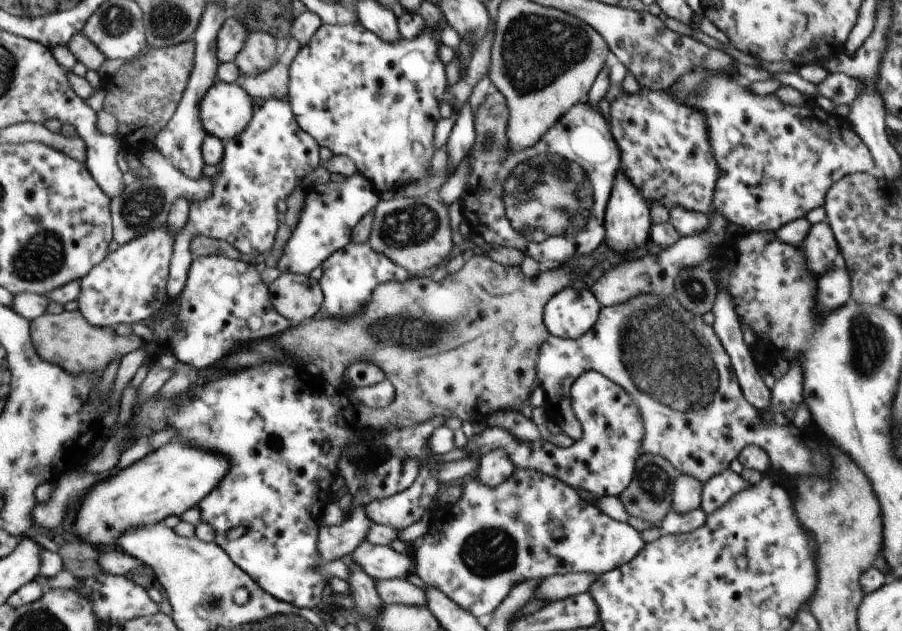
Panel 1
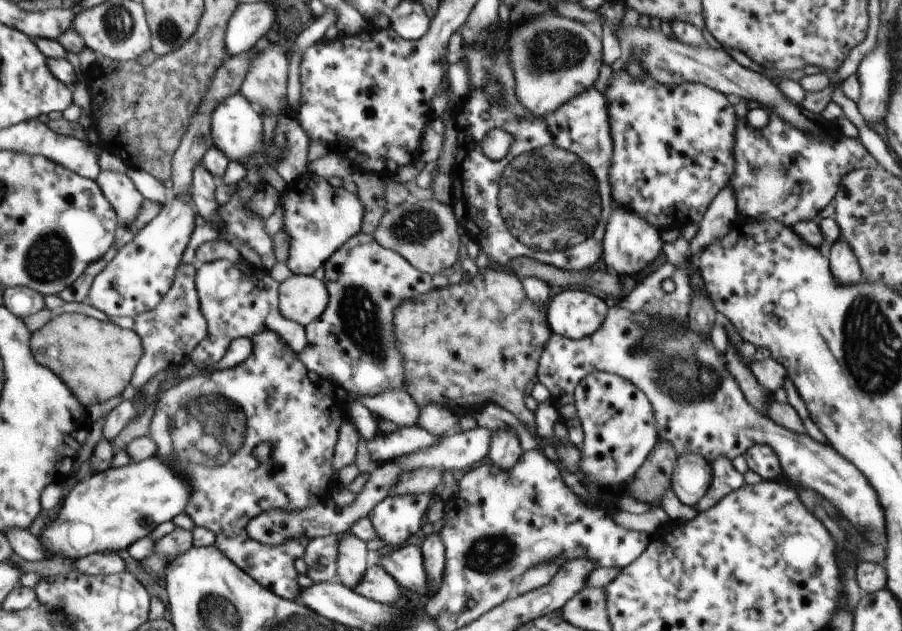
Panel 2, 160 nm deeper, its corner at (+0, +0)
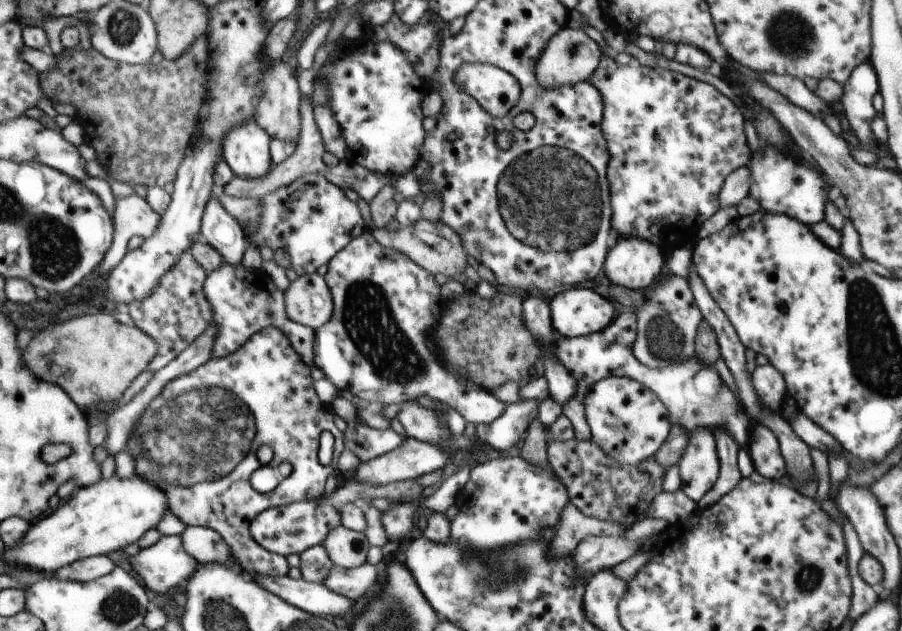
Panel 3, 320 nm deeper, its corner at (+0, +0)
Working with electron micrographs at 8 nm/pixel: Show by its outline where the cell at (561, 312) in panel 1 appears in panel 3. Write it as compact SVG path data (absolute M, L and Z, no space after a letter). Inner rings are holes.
M570 288L549 304L552 327L562 338L584 337L606 329L616 318L613 302L588 288Z

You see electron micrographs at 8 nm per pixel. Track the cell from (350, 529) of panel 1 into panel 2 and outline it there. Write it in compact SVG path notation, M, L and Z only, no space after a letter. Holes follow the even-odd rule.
M342 534L320 536L310 541L304 552L304 562L308 565L306 575L314 583L337 580L338 542Z

